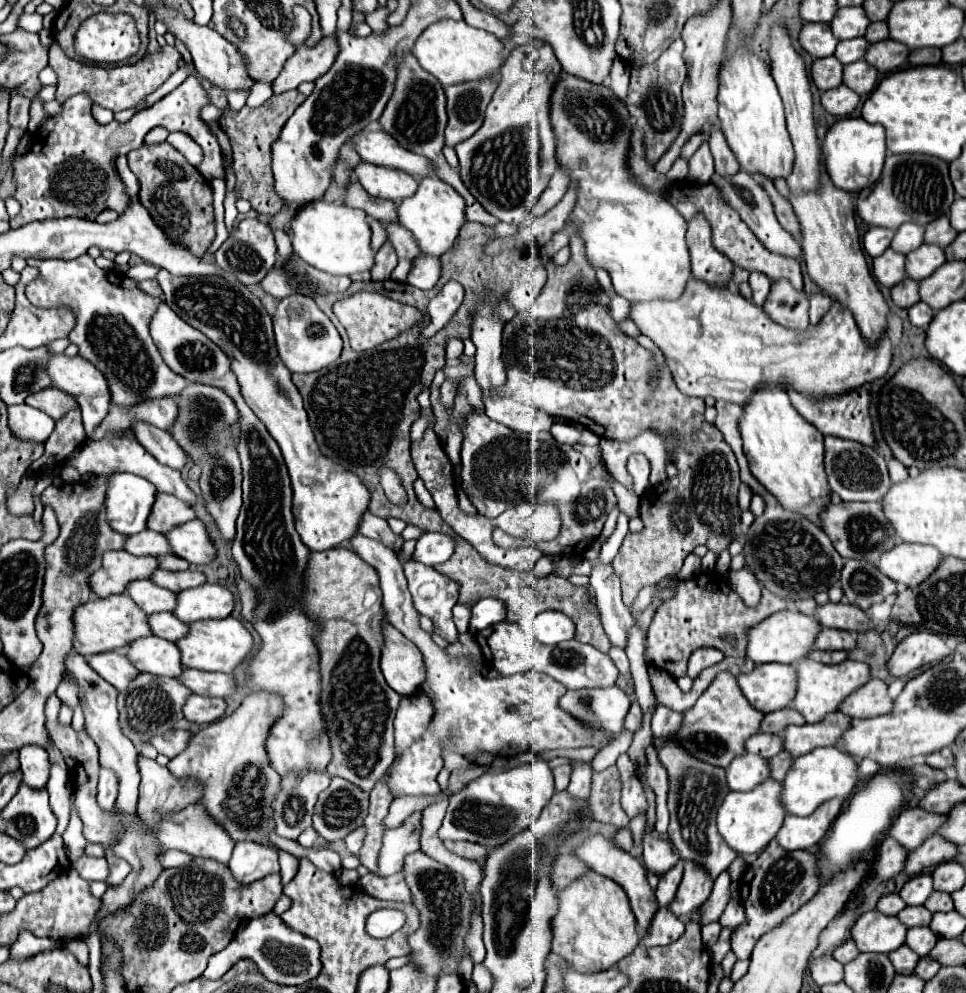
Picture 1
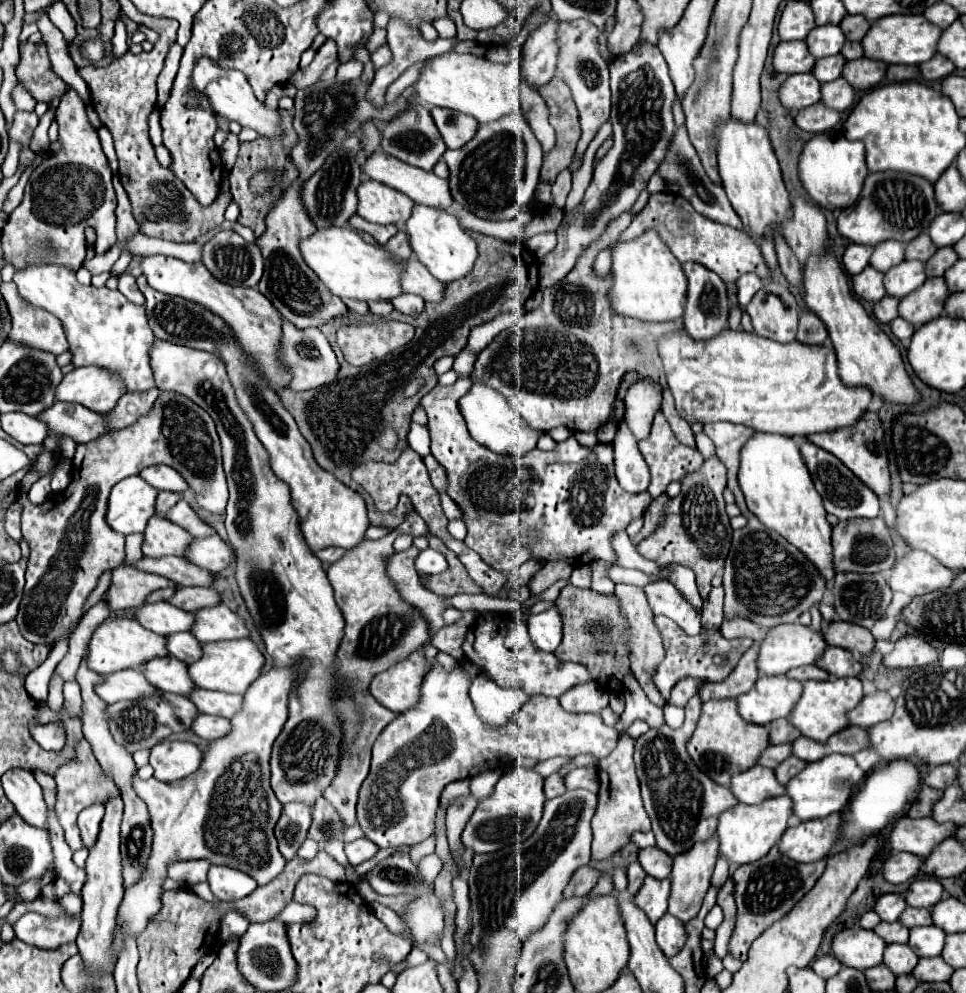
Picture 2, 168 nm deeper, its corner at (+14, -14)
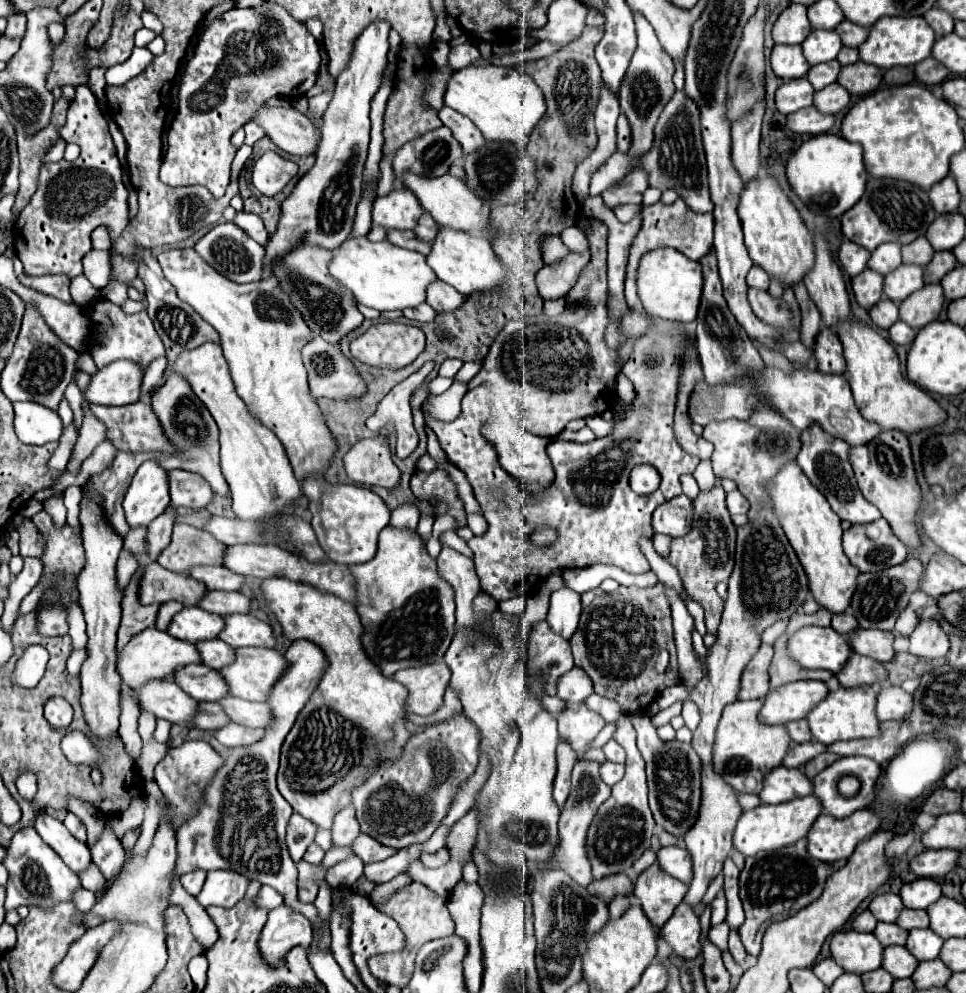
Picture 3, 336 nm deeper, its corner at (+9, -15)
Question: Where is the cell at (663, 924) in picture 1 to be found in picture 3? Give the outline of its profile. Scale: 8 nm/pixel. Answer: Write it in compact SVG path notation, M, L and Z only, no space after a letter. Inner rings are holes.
M678 904L660 934L684 960L694 960L694 956L700 954L700 920L690 904Z

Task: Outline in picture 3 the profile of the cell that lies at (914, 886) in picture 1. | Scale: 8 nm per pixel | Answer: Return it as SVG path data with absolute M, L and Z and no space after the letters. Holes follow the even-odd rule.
M878 894L878 896L874 896L874 900L868 906L868 910L880 922L894 922L902 908L904 908L904 904L898 894Z

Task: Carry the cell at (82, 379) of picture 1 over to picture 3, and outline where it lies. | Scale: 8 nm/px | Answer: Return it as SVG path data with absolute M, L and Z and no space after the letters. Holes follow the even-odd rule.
M130 360L108 364L92 376L84 398L92 404L104 406L126 406L134 404L140 398L144 372L138 364Z

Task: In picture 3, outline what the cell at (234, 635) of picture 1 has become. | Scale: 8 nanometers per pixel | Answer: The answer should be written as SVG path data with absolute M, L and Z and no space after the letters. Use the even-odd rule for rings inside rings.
M236 648L234 664L222 668L222 676L230 686L230 694L266 702L270 690L286 672L288 660L282 652L270 648Z

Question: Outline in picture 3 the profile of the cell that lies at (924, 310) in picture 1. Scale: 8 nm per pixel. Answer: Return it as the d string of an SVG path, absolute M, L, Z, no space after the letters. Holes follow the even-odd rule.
M898 320L896 324L892 324L892 328L888 330L888 334L890 334L890 340L894 344L902 344L902 346L910 346L912 340L916 338L916 332L908 324L904 324L902 320Z

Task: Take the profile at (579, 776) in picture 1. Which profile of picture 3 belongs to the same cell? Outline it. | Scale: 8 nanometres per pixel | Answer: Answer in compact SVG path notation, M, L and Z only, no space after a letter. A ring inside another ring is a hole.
M604 762L600 766L600 776L608 786L614 786L616 782L622 780L624 776L624 764L616 764L616 762Z

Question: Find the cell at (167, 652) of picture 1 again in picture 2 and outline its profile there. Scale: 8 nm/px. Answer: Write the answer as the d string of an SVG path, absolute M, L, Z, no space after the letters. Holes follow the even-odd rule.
M155 657L143 663L139 669L147 677L147 681L159 691L187 695L191 689L195 689L187 673L187 663L181 663L179 659Z

